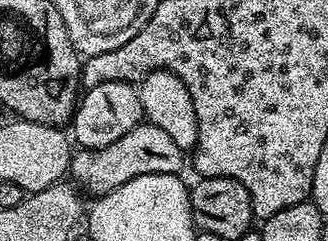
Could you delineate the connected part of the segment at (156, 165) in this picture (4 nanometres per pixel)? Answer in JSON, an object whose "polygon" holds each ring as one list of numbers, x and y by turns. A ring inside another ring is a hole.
{"polygon":[[144,120,129,132,125,132,125,136,121,136,121,140,113,140,113,144,109,144,105,148,76,149,71,155,69,174,88,195,91,193,91,196,102,196,113,192,121,184,133,180,137,176,179,174,182,171,183,158,185,158,185,152,181,148,177,148,176,142,162,128,157,128]]}

